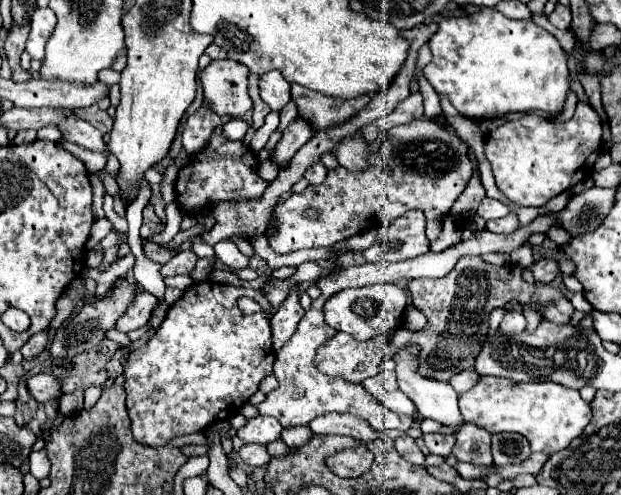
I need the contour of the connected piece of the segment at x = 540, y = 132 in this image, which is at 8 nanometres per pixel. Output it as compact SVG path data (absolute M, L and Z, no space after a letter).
M577 103L577 111L567 123L551 123L539 115L525 115L517 121L507 121L505 125L491 131L485 139L485 153L493 167L493 177L501 193L519 207L543 207L555 195L577 185L591 175L595 159L601 153L601 117L587 103Z

